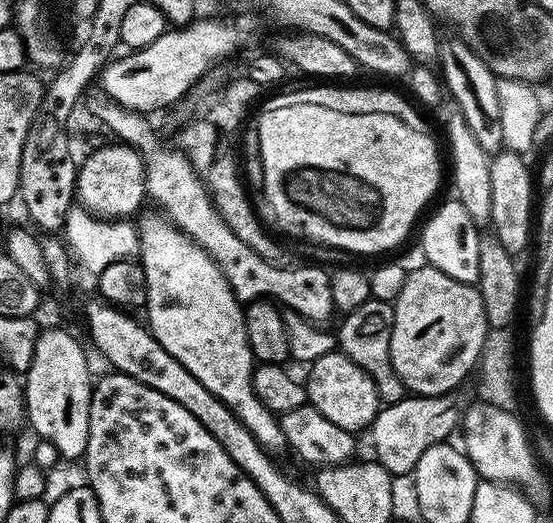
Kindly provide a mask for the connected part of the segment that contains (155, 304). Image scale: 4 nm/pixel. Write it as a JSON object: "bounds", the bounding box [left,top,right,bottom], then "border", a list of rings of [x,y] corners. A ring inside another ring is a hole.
{"bounds":[137,211,287,454],"border":[[[158,211],[151,212],[148,216],[140,215],[137,220],[139,236],[139,253],[141,267],[147,279],[147,312],[146,327],[151,333],[209,390],[221,403],[227,405],[229,411],[244,424],[257,438],[257,442],[272,454],[278,454],[287,448],[287,439],[281,430],[276,413],[270,412],[262,404],[253,390],[253,374],[257,367],[257,361],[251,355],[251,338],[247,331],[247,317],[245,308],[240,300],[235,297],[233,290],[226,281],[225,274],[215,263],[215,260],[202,246],[197,245],[181,229],[175,227],[167,216]]]}

